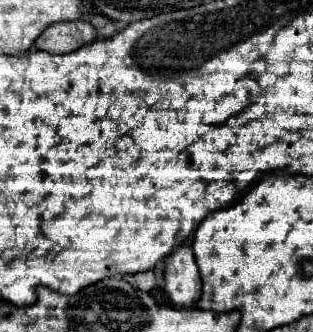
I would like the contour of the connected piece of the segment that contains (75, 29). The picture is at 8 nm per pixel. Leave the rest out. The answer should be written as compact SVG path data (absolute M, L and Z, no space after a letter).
M60 21L52 23L36 41L34 47L56 55L76 51L80 45L94 41L96 33L88 21Z

